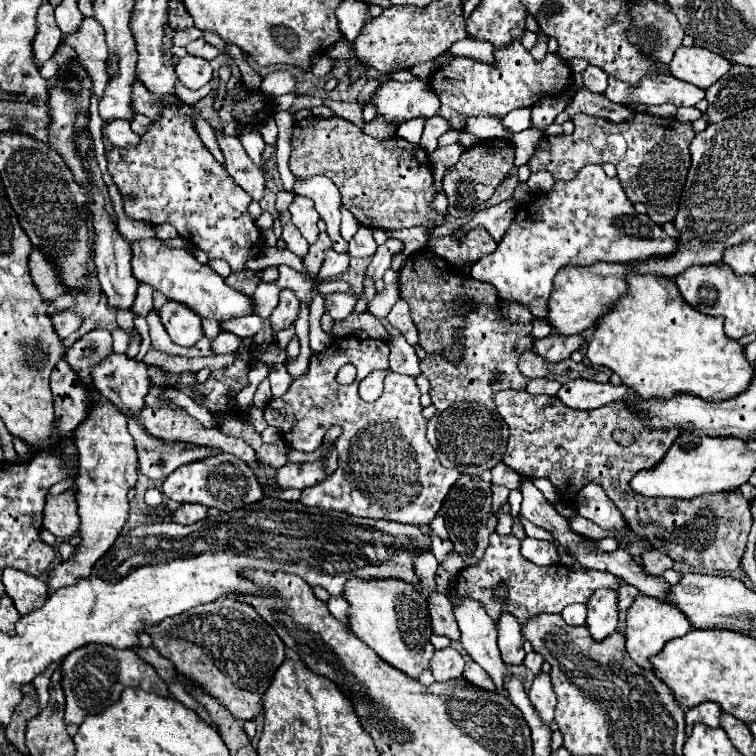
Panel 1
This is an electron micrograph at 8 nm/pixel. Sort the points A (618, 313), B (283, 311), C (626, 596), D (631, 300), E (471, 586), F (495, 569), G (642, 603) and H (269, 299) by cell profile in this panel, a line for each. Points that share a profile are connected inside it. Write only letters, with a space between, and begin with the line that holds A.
A D
B
C
E F
G
H

